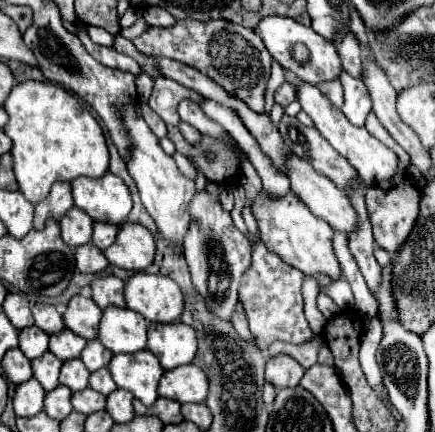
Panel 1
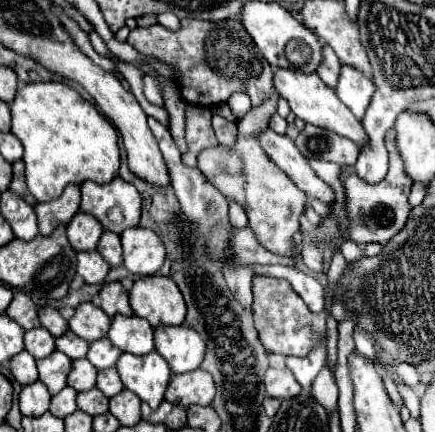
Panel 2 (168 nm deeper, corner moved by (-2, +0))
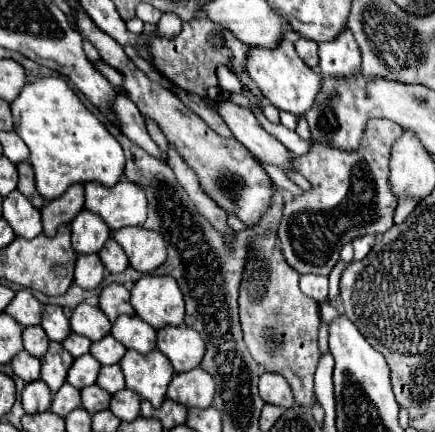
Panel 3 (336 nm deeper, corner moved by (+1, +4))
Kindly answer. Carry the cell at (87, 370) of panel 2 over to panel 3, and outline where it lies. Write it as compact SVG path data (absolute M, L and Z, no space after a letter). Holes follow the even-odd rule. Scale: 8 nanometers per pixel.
M91 354L79 356L79 358L71 364L71 368L69 368L69 372L67 372L67 382L69 382L71 386L79 388L79 390L85 388L85 386L91 386L91 384L95 384L95 380L97 380L99 368L101 368L101 364L99 364Z

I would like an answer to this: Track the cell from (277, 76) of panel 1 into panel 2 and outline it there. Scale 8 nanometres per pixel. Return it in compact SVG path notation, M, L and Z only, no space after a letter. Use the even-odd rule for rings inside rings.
M274 92L270 100L258 108L252 108L238 122L238 140L232 148L222 144L216 148L204 148L198 154L198 168L214 188L246 210L250 228L266 250L290 256L292 236L298 234L298 220L306 206L306 194L300 192L292 180L288 180L288 176L284 176L284 172L280 172L280 168L276 168L276 164L262 152L260 144L256 144L256 128L268 128L268 118L276 112L276 102L278 96Z

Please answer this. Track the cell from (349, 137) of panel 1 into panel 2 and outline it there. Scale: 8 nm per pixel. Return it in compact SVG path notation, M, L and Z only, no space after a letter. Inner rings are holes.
M278 68L278 70L274 70L274 90L280 94L280 98L284 98L290 104L290 110L296 114L296 118L300 118L308 124L332 130L340 136L352 138L352 142L356 142L356 144L364 144L364 130L360 128L358 120L338 100L336 92L320 80L318 74L304 74L294 68Z

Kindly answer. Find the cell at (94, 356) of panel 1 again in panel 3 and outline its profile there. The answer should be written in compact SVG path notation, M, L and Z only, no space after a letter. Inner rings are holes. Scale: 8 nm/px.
M105 336L105 338L97 340L97 342L93 342L89 352L91 352L101 364L117 364L117 362L123 358L123 354L127 352L127 348L125 348L121 342L117 342L113 336Z

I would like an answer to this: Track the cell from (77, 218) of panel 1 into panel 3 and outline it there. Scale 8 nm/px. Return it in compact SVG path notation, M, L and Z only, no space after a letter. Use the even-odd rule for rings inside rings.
M81 210L73 218L69 228L71 228L71 244L73 244L75 252L79 252L79 254L99 252L103 248L105 240L109 238L109 228L103 222L103 218L89 210Z

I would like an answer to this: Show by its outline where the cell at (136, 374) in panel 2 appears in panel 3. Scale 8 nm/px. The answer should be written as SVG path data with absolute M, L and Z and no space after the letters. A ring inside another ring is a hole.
M127 350L119 366L123 370L127 388L137 392L143 400L149 400L153 408L159 408L175 374L167 356L163 356L159 350L153 350L149 354Z

